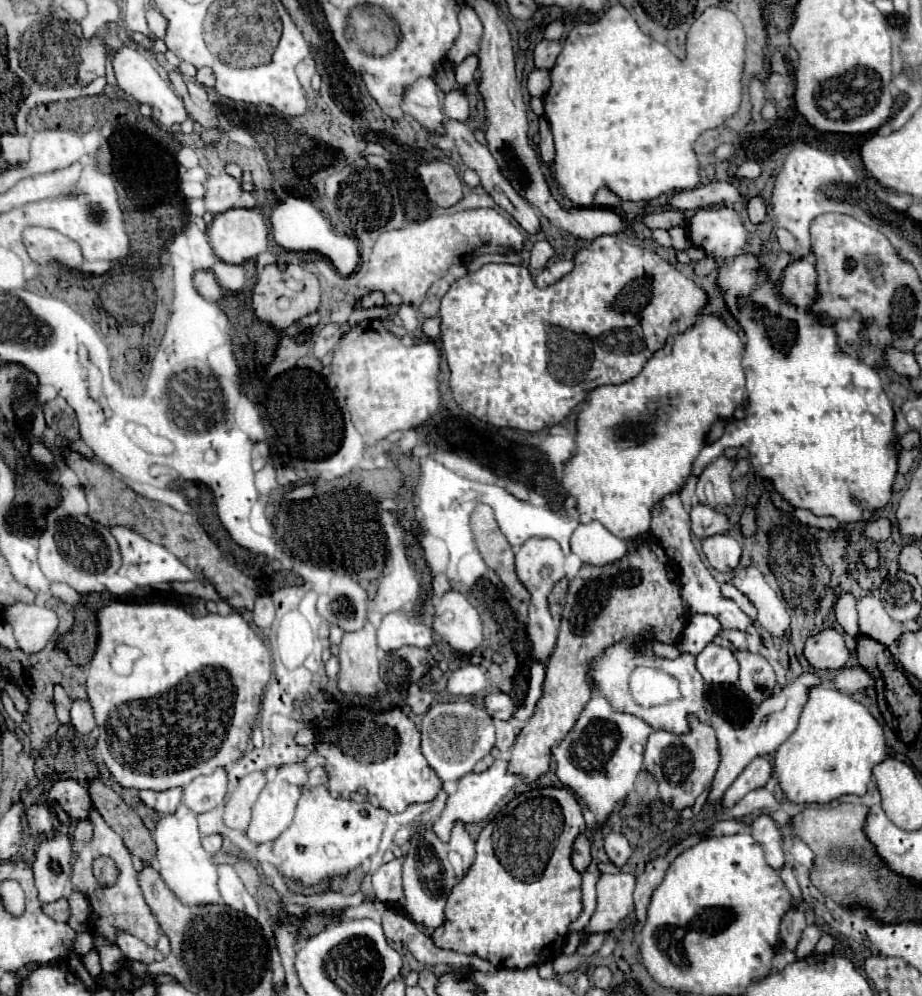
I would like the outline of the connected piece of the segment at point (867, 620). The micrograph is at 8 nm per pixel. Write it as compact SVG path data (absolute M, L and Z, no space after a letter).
M865 595L857 601L859 611L859 633L867 635L883 645L893 645L897 637L903 633L901 625L895 623L885 607L883 601L875 595Z

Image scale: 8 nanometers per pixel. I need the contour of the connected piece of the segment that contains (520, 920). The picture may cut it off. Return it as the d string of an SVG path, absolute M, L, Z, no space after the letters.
M543 787L517 795L481 829L477 857L469 873L453 887L445 907L445 923L431 933L433 943L439 949L487 959L499 969L527 969L559 957L569 935L569 925L583 911L581 875L571 865L573 841L583 831L581 805L569 789Z

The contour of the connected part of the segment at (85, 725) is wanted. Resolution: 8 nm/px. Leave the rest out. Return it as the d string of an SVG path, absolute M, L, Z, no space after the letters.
M87 699L73 701L73 707L71 707L71 723L83 735L91 733L97 727L95 717L93 717L93 709L91 709L91 703Z

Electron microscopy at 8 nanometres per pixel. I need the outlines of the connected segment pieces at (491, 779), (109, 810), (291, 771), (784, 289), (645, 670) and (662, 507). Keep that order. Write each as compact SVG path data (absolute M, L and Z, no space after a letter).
M497 759L487 771L483 773L467 773L465 777L461 777L457 781L457 791L449 795L449 801L447 801L447 807L445 811L441 813L441 817L431 825L433 831L437 833L437 837L441 841L447 841L449 835L451 835L451 829L453 829L453 823L459 819L463 823L479 823L483 819L487 819L487 815L493 811L493 807L515 787L515 783L519 781L517 775L509 773L509 761L505 759Z
M101 779L89 783L89 793L95 803L95 809L101 813L105 823L123 837L123 843L137 859L149 865L155 855L155 843L141 817Z
M291 763L281 767L271 767L267 773L267 784L261 791L257 803L253 805L253 819L251 825L247 827L247 837L255 843L267 843L279 837L287 825L291 825L297 801L301 797L301 789L307 783L307 767L305 763Z
M799 259L787 265L783 271L779 293L791 305L799 309L807 309L817 297L817 271L813 259Z
M637 667L633 671L631 693L639 705L647 705L647 707L681 697L677 681L671 675L651 667Z
M671 493L667 497L663 497L663 501L653 505L653 521L651 521L651 533L657 537L657 541L661 543L661 547L665 549L667 557L671 561L675 561L681 571L681 597L685 601L685 605L689 607L689 611L695 613L709 613L715 615L717 621L723 625L723 629L741 629L747 631L749 627L749 617L735 605L735 601L727 599L721 595L719 583L713 579L711 571L705 567L705 563L701 561L697 549L691 543L691 521L689 521L689 513L683 509L683 503L679 499L679 493Z

